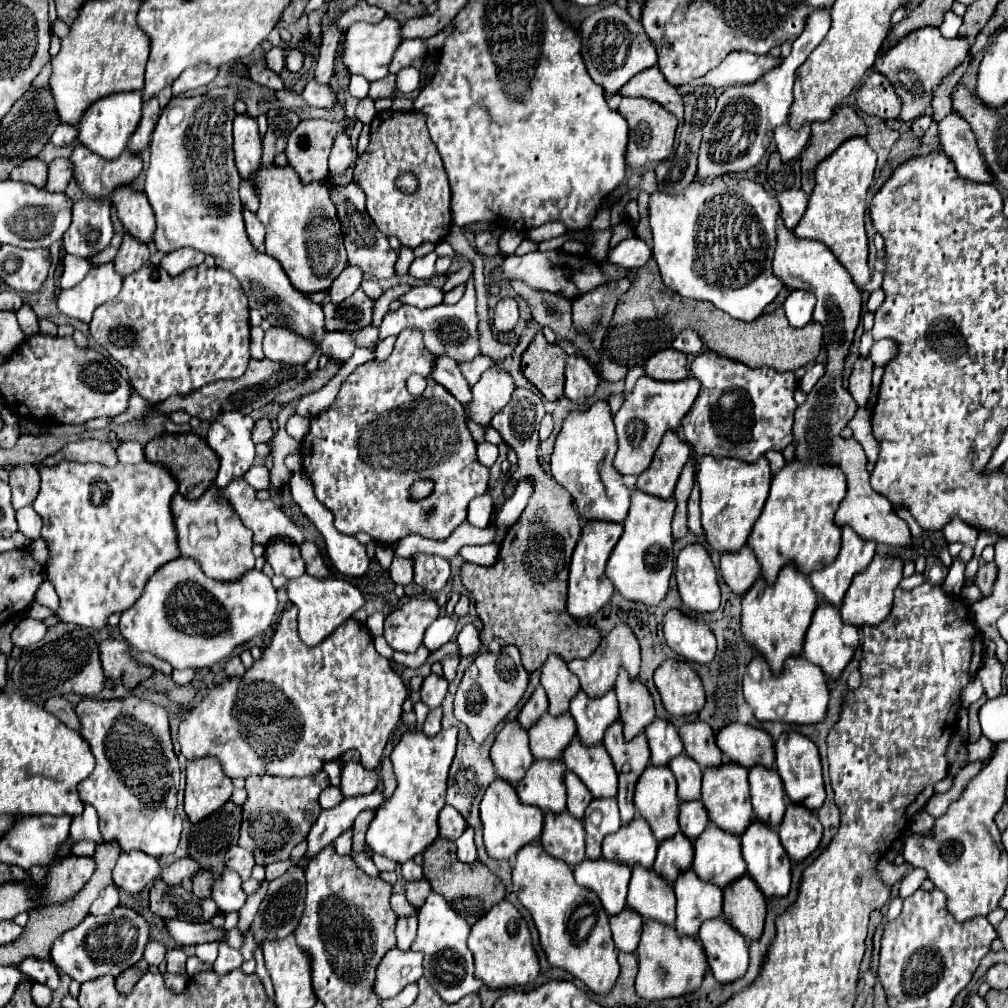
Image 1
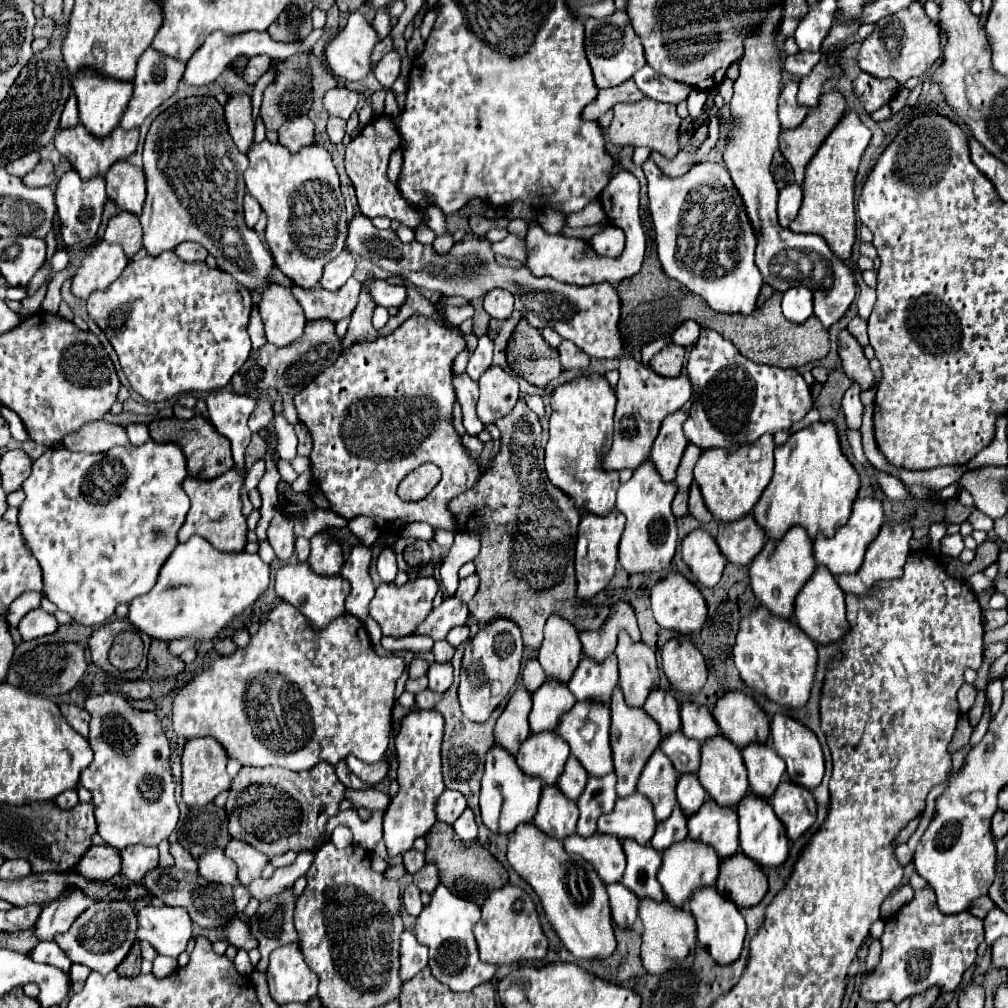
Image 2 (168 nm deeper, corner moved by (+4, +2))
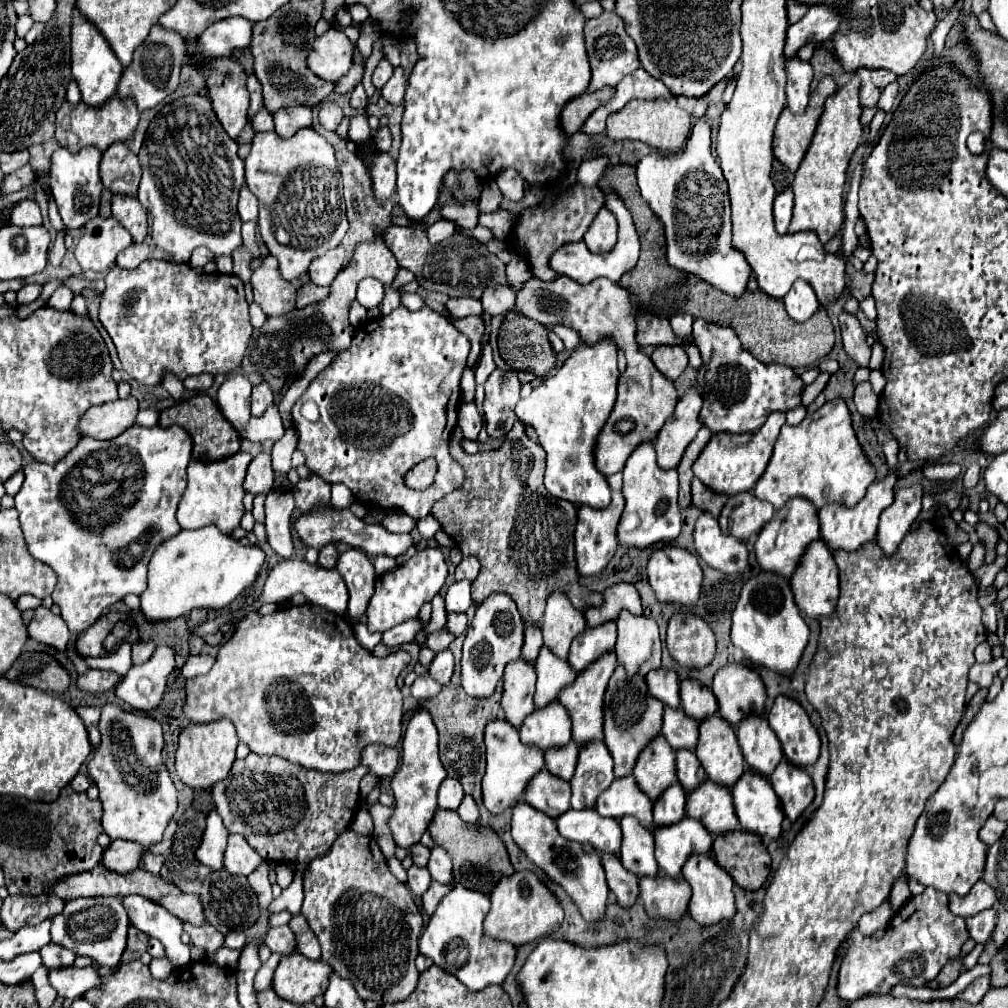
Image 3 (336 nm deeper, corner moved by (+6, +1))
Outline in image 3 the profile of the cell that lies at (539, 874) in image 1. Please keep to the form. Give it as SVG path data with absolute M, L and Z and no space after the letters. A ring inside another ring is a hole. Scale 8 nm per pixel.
M525 801L515 805L511 835L517 847L525 853L525 857L533 861L539 869L543 869L545 875L569 895L569 899L573 901L573 905L577 907L585 923L597 923L605 919L605 905L607 905L609 889L605 883L601 857L591 845L581 845L581 843L563 839L557 831L555 821L547 817L545 813L533 809Z

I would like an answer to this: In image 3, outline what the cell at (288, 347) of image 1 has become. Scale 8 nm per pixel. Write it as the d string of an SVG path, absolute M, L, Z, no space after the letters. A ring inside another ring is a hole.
M267 255L263 265L255 269L251 277L255 303L263 309L267 317L279 317L295 311L295 287L289 281L283 281L279 275L277 259Z

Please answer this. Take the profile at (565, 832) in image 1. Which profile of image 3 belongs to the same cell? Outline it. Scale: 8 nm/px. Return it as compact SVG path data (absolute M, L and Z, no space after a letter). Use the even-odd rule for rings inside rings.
M543 769L531 781L531 785L527 785L527 791L525 791L525 801L531 807L549 815L551 819L559 819L559 815L571 809L569 799L571 799L569 783L551 775L547 769Z

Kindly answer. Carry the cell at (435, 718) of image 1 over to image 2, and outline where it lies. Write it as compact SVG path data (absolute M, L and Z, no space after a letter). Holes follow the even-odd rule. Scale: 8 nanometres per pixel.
M425 688L425 690L421 690L419 694L415 694L415 700L417 700L417 706L419 706L421 710L425 710L425 708L435 708L435 704L441 700L441 694Z

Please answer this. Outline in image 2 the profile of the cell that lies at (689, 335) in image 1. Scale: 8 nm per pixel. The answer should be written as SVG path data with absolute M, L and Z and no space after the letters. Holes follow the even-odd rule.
M687 320L673 332L673 342L679 346L685 346L685 348L693 346L699 338L699 332L701 332L701 326L695 320Z

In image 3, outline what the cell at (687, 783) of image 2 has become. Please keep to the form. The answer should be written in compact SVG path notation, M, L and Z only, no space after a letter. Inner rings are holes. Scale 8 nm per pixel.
M679 751L677 753L677 781L685 789L685 793L695 791L705 781L705 771L699 765L699 759L693 751Z

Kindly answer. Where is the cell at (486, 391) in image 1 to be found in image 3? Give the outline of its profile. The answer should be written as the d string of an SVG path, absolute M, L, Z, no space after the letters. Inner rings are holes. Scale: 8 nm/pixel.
M495 369L485 383L483 411L487 417L487 433L491 437L503 437L517 421L515 403L519 401L521 383L515 371Z

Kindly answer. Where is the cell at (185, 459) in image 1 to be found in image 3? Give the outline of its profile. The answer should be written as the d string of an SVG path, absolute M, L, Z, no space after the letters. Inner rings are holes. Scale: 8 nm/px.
M199 393L199 395L191 397L189 401L177 403L173 407L161 411L159 413L159 427L167 429L171 425L179 425L191 435L191 439L193 439L193 459L205 459L207 463L213 463L213 461L223 461L227 457L233 457L239 451L241 439L239 439L237 431L231 429L231 423L227 423L223 419L215 401L211 397L207 397L205 393Z

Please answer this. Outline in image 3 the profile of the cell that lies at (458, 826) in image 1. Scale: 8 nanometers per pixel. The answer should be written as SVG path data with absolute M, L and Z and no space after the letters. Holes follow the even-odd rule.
M447 777L441 787L439 787L439 809L447 809L447 811L455 811L463 799L463 787L457 779Z

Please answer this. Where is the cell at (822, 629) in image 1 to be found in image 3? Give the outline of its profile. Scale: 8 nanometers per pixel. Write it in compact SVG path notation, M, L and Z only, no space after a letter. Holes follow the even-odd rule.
M821 539L817 543L811 543L807 555L803 555L803 563L799 563L795 575L791 577L791 589L803 617L821 619L821 617L831 617L835 613L841 595L839 575L837 575L837 565L833 561L833 555L831 551L827 551L827 545Z

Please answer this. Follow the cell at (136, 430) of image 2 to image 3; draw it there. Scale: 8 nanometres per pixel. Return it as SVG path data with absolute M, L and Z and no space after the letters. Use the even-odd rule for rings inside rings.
M143 409L137 415L137 425L139 427L155 427L157 419L159 419L159 413L155 409Z

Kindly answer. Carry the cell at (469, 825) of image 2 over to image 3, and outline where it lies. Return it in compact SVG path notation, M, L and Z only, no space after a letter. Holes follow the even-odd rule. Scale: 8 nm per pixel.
M465 795L465 797L463 797L457 813L459 813L459 817L461 817L465 823L469 823L469 825L475 825L475 823L479 821L479 811L477 811L477 805L475 805L475 801L471 799L471 795Z

